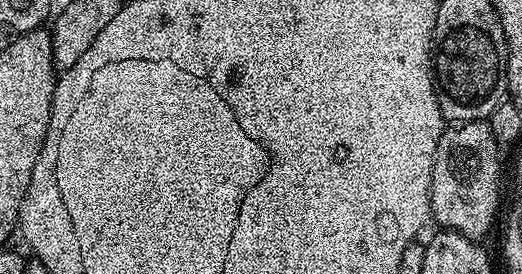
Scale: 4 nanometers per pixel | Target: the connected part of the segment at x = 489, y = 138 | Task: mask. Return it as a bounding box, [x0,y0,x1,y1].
[430,120,501,241]

